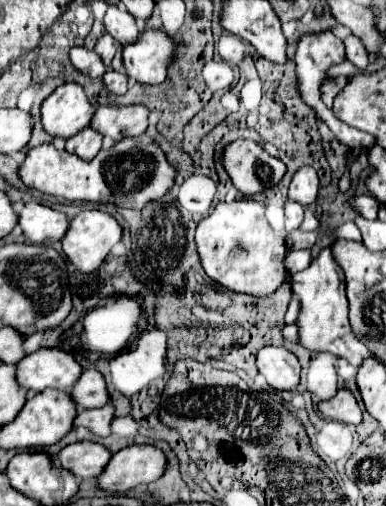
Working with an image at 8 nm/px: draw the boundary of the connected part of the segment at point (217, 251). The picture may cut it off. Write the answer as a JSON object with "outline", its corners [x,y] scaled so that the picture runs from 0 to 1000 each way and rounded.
{"outline":[[[617,393],[601,401],[565,401],[554,417],[508,449],[508,484],[534,543],[606,579],[653,587],[705,583],[746,547],[725,504],[746,500],[741,476],[720,472],[684,429],[689,405],[663,393]]]}

